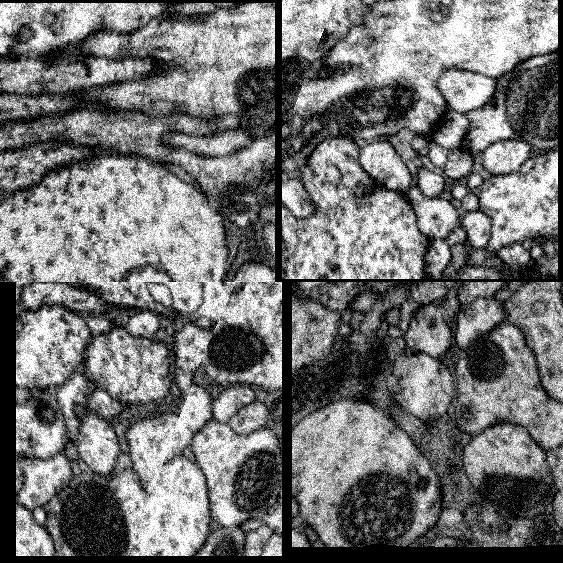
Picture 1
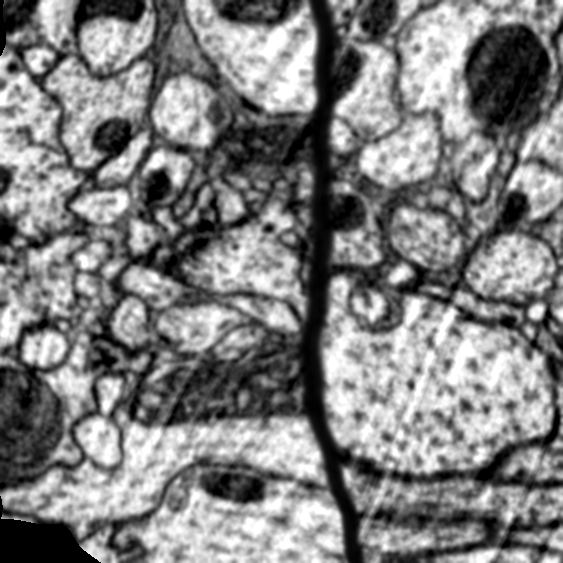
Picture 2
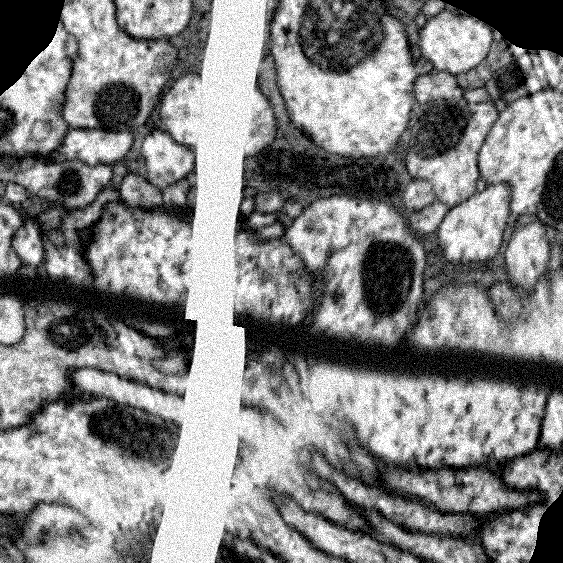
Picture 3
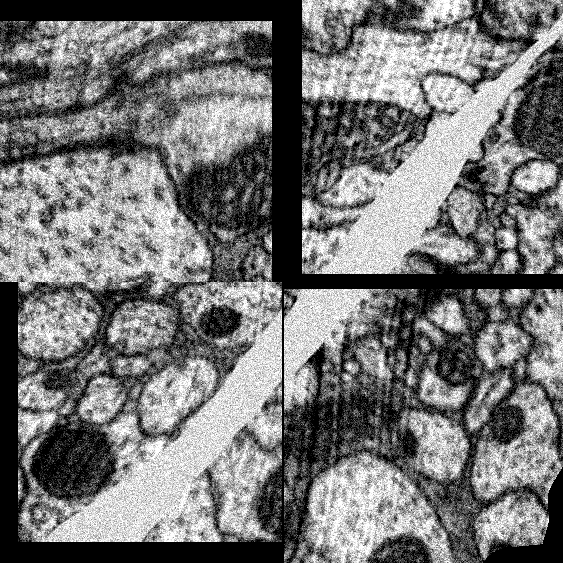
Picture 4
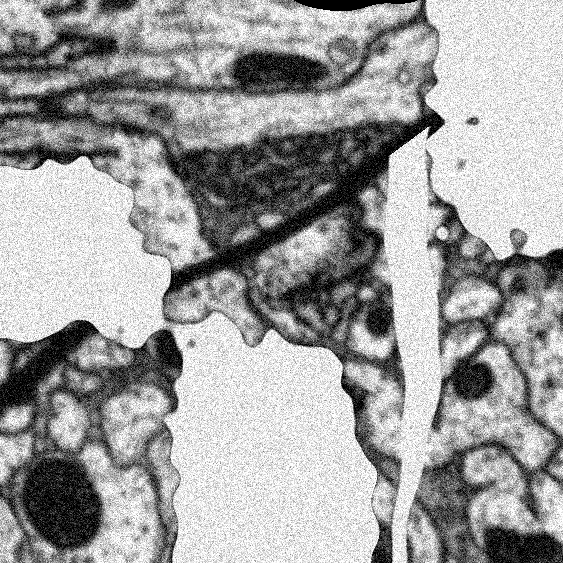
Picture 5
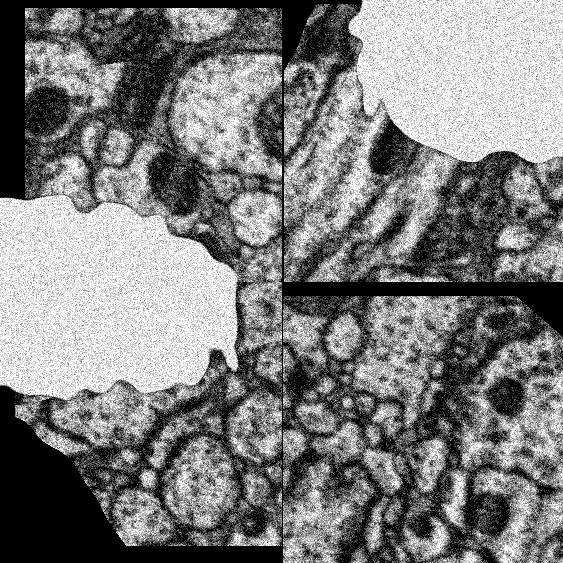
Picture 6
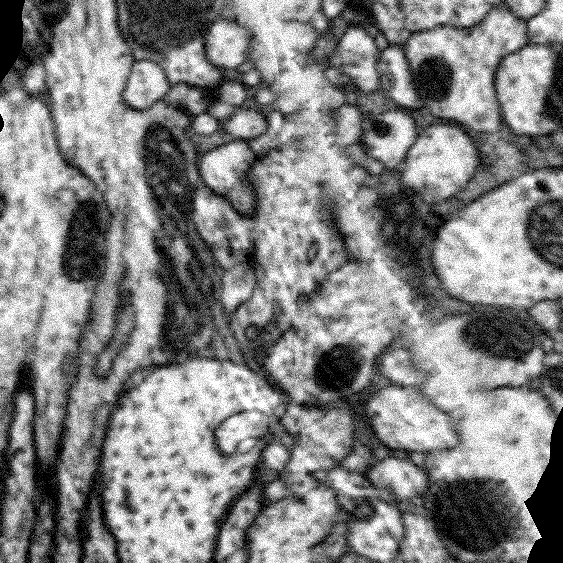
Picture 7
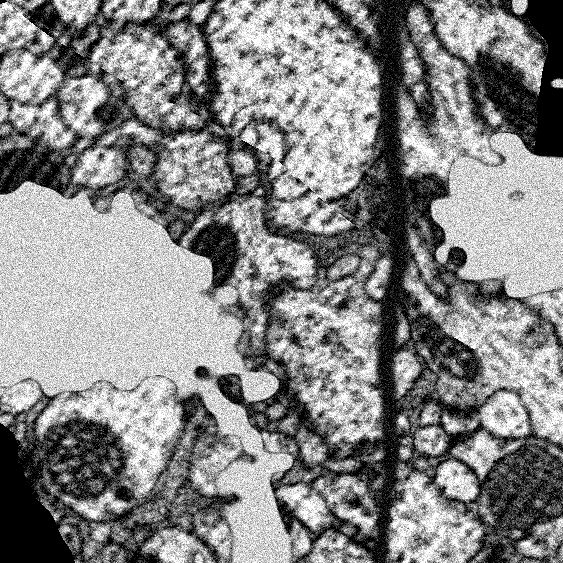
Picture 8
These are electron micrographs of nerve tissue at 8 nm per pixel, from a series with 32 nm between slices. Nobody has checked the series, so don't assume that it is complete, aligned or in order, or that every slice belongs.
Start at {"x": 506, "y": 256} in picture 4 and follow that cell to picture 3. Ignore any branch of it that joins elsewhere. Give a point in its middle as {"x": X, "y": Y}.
{"x": 27, "y": 243}

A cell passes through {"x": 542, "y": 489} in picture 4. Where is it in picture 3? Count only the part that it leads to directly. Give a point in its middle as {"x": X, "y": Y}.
{"x": 115, "y": 81}

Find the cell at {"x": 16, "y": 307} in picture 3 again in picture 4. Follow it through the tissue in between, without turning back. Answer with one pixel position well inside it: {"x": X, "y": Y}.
{"x": 452, "y": 96}

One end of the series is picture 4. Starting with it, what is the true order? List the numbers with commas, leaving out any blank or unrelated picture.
4, 2, 5, 6, 7, 1, 8, 3

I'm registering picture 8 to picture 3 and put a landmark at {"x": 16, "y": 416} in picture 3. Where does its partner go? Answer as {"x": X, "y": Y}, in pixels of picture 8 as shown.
{"x": 516, "y": 316}

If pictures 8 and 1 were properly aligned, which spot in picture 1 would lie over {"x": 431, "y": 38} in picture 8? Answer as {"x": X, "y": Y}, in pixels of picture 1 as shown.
{"x": 124, "y": 39}

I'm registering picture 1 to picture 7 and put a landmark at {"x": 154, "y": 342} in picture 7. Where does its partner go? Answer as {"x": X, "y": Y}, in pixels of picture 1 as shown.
{"x": 214, "y": 177}

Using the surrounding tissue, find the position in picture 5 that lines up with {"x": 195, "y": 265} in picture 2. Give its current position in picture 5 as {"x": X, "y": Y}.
{"x": 335, "y": 242}

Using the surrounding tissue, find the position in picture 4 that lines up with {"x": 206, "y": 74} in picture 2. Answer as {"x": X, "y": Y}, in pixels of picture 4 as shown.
{"x": 424, "y": 482}

